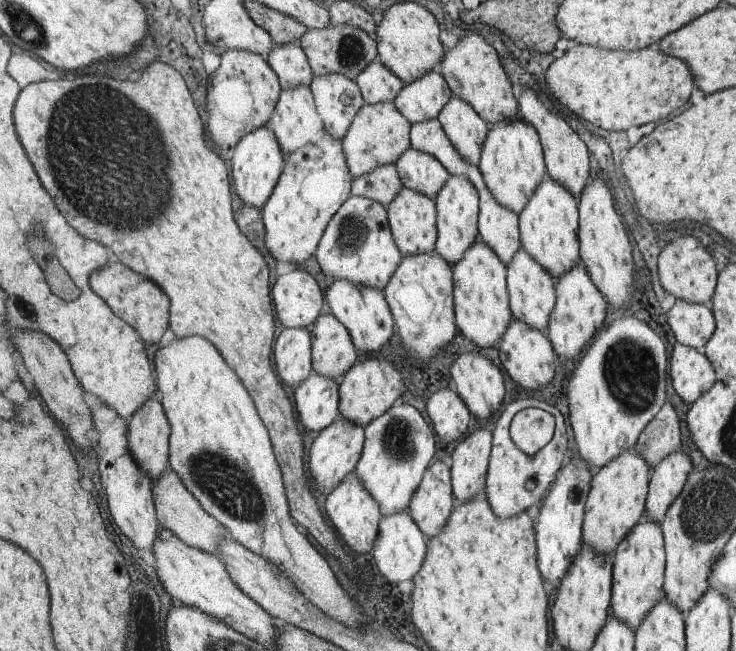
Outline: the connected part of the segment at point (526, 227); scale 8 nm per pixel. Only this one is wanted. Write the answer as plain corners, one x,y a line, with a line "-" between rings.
546,176
523,212
519,214
522,248
548,271
556,282
578,264
578,209
571,191

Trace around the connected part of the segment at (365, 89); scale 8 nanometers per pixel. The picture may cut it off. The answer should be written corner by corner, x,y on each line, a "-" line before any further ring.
374,60
354,80
368,105
393,103
403,90
404,82
380,60

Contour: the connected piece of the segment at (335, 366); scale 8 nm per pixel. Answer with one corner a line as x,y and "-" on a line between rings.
324,314
310,326
314,339
311,344
311,362
314,372
338,381
358,363
351,335
333,314

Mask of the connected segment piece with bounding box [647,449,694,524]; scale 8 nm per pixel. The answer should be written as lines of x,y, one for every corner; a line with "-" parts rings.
681,449
653,468
651,490
647,496
648,521
661,524
665,520
693,470
690,458

